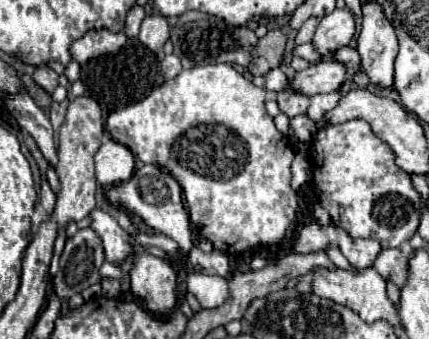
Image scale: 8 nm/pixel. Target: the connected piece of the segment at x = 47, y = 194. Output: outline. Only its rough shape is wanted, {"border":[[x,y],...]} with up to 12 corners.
{"border":[[41,175],[40,202],[51,214],[56,195]]}

